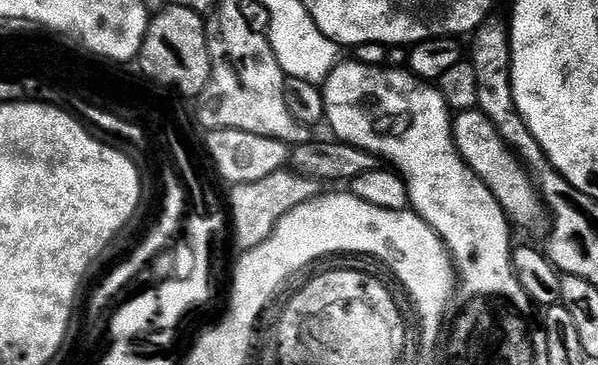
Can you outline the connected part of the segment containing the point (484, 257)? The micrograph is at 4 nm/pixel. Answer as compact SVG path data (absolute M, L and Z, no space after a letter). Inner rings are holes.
M344 60L335 65L322 88L324 116L326 125L332 128L332 133L336 136L333 138L337 142L371 153L381 162L390 163L391 168L404 178L404 182L408 184L411 208L440 236L455 261L459 280L467 284L469 290L475 291L496 289L499 285L510 283L512 285L514 242L512 243L513 230L508 215L490 187L486 187L480 176L460 158L456 140L452 137L454 117L439 88L433 87L427 80L420 80L404 67L383 69L380 65L363 65L360 61Z

